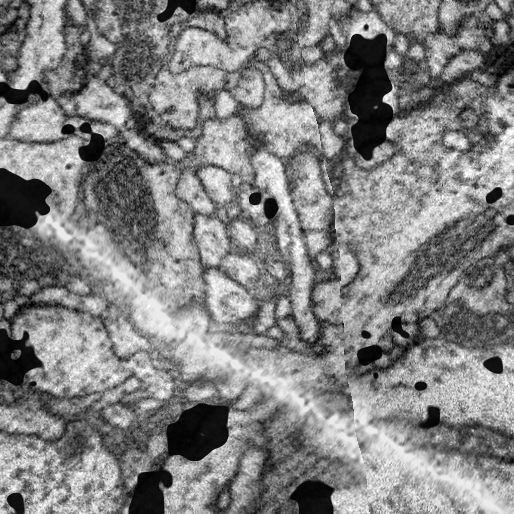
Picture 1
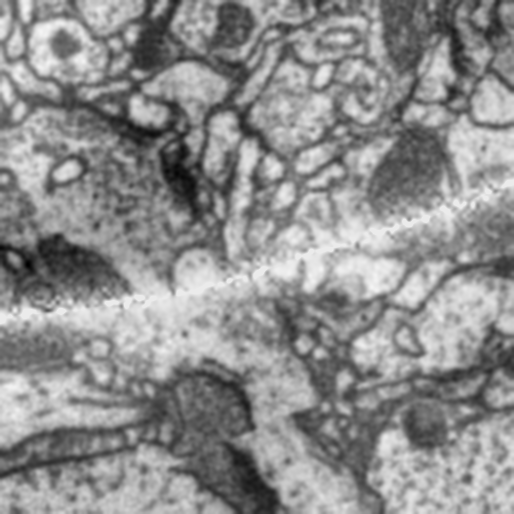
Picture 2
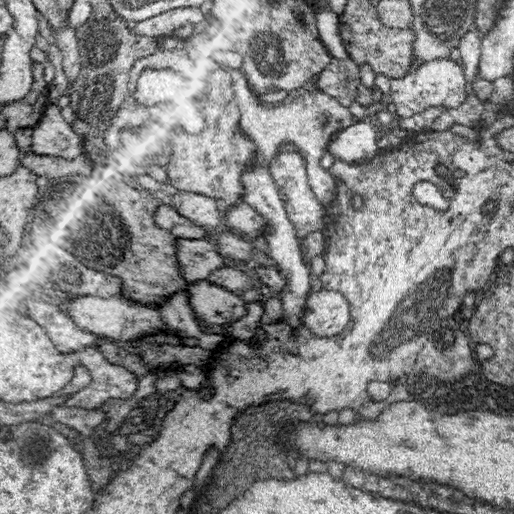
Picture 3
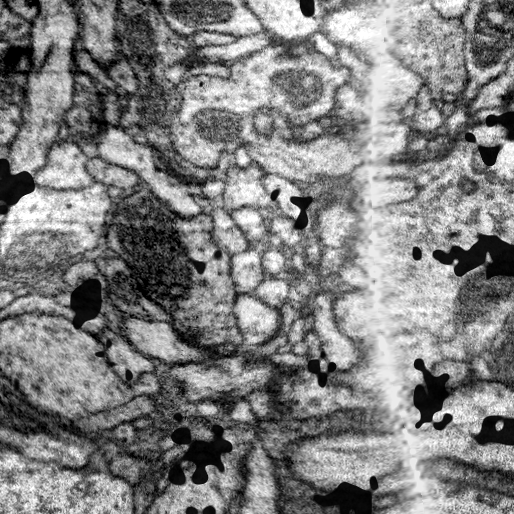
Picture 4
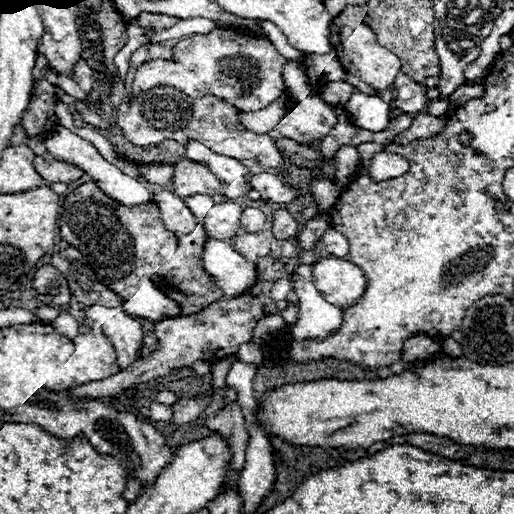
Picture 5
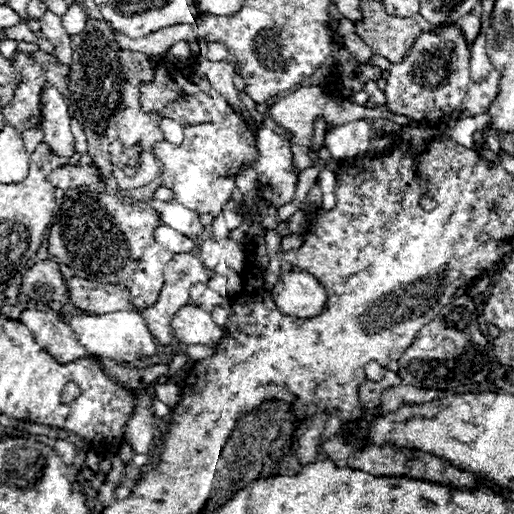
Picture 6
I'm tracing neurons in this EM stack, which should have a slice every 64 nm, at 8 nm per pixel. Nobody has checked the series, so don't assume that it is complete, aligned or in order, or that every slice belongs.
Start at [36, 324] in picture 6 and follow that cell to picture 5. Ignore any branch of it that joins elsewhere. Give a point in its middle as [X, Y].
[125, 334]

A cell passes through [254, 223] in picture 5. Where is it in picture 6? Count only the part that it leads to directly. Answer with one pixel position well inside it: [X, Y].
[213, 256]

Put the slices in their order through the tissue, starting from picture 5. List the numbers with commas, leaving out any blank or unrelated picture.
5, 4, 1, 3, 2, 6

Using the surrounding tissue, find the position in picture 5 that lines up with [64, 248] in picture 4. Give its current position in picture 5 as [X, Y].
[26, 254]

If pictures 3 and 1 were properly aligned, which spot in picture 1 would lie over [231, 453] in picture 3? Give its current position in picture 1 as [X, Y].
[277, 462]

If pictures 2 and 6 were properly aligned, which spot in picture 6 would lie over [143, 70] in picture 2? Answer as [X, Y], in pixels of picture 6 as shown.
[353, 97]

